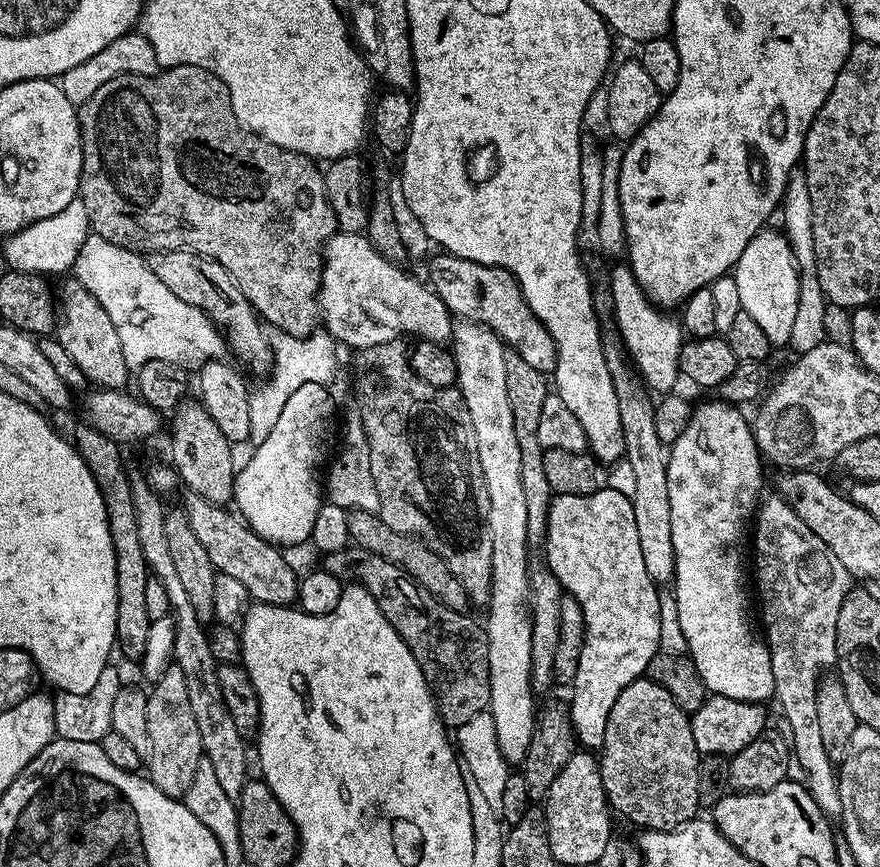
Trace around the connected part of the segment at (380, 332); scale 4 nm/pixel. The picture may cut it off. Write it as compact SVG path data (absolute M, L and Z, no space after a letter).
M337 231L335 236L328 239L322 249L324 266L320 278L320 315L327 335L336 341L337 345L344 344L351 350L363 350L370 346L389 343L391 340L416 336L420 340L429 340L431 344L444 346L452 339L453 313L448 311L442 298L427 283L407 276L400 269L399 263L386 259L368 241L367 235L359 232Z

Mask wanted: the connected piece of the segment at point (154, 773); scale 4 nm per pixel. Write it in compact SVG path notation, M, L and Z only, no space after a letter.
M169 666L151 685L146 702L146 727L150 729L150 750L152 755L146 760L146 775L162 794L183 797L194 782L198 762L205 759L202 734L198 734L198 722L190 711L190 694L186 690L186 677L182 670Z

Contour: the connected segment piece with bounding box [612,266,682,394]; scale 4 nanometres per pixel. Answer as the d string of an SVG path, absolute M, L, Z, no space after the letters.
M621 266L612 272L612 298L612 306L616 310L616 320L620 326L620 334L628 346L626 350L638 371L639 379L653 393L671 393L675 389L672 387L675 386L676 380L681 379L681 325L673 317L672 321L668 317L667 311L661 310L644 295L644 291L636 284L631 268L627 266Z

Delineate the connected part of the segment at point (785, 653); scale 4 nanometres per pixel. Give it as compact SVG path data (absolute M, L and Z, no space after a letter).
M779 494L765 499L759 505L754 517L754 548L756 544L756 580L754 576L754 592L760 595L758 612L764 615L762 636L770 650L770 666L774 670L775 703L780 703L780 712L792 731L790 748L794 753L794 760L800 763L804 771L802 783L808 793L814 798L825 816L839 817L842 810L842 798L838 783L838 772L833 763L828 760L826 750L823 749L821 731L818 730L817 699L818 688L822 679L823 668L837 663L836 659L836 631L838 630L838 610L842 610L842 602L850 591L850 577L846 566L834 558L832 551L798 518L798 514L787 500Z

